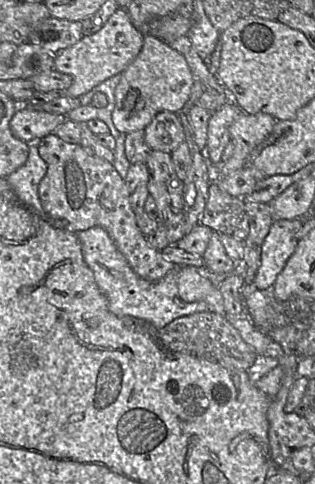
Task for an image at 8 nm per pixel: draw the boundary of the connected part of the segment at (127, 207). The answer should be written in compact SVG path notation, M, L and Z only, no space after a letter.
M50 133L38 142L40 157L47 164L47 172L39 184L39 197L44 210L52 217L65 223L65 229L77 233L91 227L102 227L109 234L115 246L125 257L132 270L148 281L159 281L177 265L165 259L162 253L152 248L147 237L140 231L135 217L135 211L130 204L130 192L124 179L110 163L87 153L80 144L71 144Z

